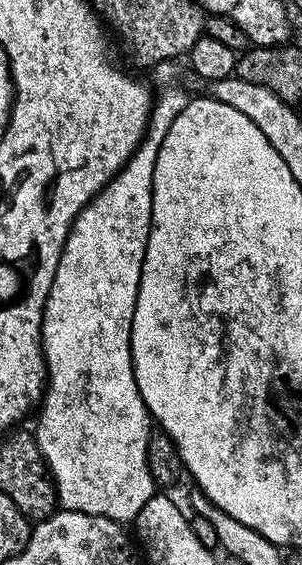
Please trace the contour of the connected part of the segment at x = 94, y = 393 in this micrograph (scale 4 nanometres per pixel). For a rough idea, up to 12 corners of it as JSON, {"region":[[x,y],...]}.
{"region":[[189,99],[72,221],[34,435],[59,507],[158,492],[130,330],[154,162]]}

